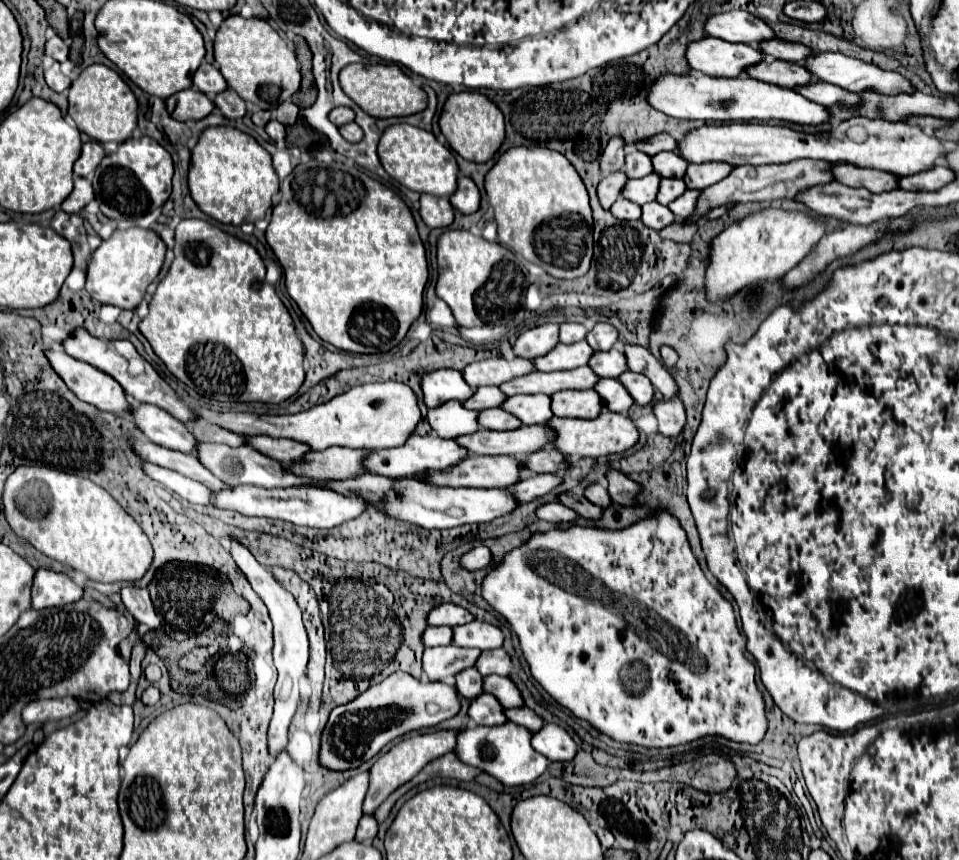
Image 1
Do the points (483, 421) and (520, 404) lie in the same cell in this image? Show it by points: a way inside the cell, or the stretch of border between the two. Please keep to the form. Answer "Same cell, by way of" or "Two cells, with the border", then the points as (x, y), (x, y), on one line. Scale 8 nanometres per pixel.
Two cells, with the border (499, 408), (503, 409), (505, 412), (511, 413), (514, 417), (517, 417), (523, 423), (523, 425)

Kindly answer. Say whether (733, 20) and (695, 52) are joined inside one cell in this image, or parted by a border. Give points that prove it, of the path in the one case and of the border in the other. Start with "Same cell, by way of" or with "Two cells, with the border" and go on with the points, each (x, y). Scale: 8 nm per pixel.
Two cells, with the border (707, 36), (717, 37), (718, 39), (724, 39), (724, 41), (745, 43), (746, 45), (750, 44), (755, 48), (758, 47)

